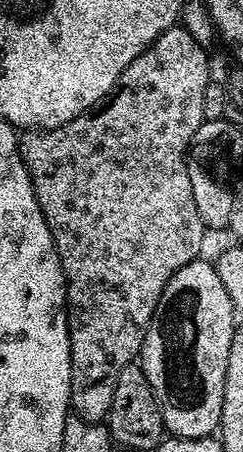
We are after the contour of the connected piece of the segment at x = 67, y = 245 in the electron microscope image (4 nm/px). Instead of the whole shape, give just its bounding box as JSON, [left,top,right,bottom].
[18,26,212,424]

